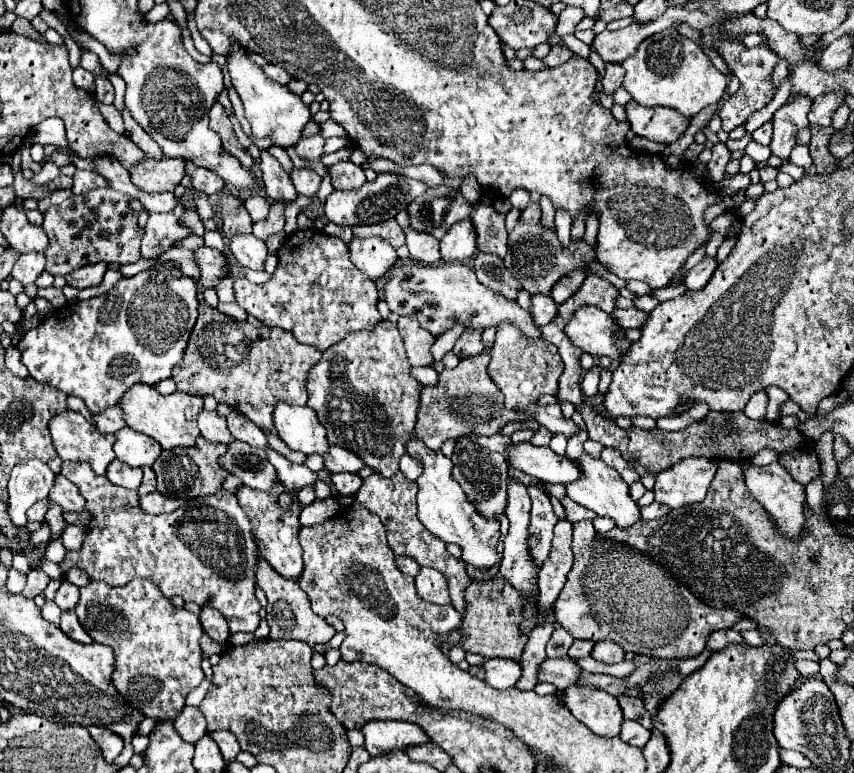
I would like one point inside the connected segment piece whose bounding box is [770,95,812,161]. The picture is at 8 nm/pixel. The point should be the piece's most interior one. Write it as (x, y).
(789, 118)

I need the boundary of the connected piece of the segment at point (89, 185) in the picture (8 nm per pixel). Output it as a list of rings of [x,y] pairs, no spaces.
[[[76,169],[74,173],[74,185],[72,185],[72,193],[88,193],[96,187],[108,187],[108,183],[104,181],[104,177],[100,177],[96,171],[84,171],[84,169]]]

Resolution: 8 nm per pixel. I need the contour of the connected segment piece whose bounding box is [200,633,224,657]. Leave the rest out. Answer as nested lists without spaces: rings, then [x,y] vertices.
[[[205,633],[202,634],[200,639],[200,646],[202,651],[204,651],[204,657],[210,657],[210,655],[214,655],[214,653],[222,653],[222,649],[224,649],[222,643],[212,641]]]

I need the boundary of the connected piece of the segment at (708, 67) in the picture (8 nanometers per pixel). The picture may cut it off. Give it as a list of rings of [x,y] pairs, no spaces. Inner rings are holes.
[[[674,29],[644,39],[622,67],[626,69],[624,87],[636,103],[644,107],[670,107],[684,117],[694,117],[704,107],[722,101],[728,89],[728,77],[712,65],[696,43]]]

